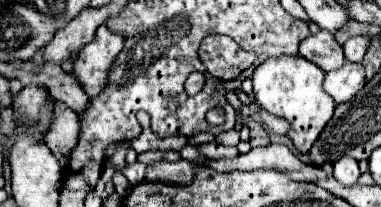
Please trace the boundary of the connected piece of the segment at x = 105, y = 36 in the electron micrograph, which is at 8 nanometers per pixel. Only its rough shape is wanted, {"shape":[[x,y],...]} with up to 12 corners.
{"shape":[[105,24],[79,52],[75,76],[97,96],[125,34]]}

